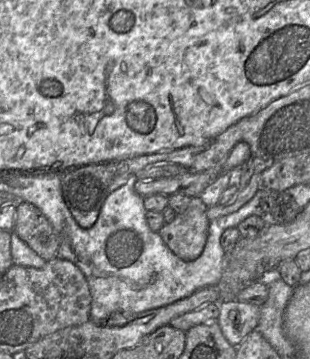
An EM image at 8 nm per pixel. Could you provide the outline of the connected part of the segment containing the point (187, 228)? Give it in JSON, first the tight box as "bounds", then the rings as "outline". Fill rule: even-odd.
{"bounds":[158,202,209,261],"outline":[[[196,202],[185,212],[177,214],[170,223],[165,223],[158,233],[176,256],[191,261],[204,250],[209,224],[206,208]]]}

